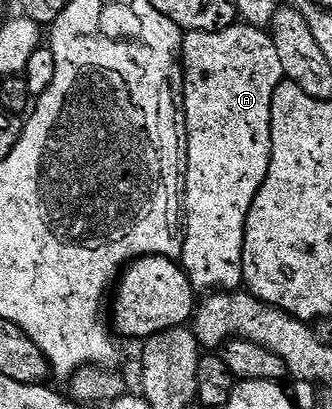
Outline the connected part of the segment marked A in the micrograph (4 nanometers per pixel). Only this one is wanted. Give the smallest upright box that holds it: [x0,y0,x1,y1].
[180,24,285,292]

